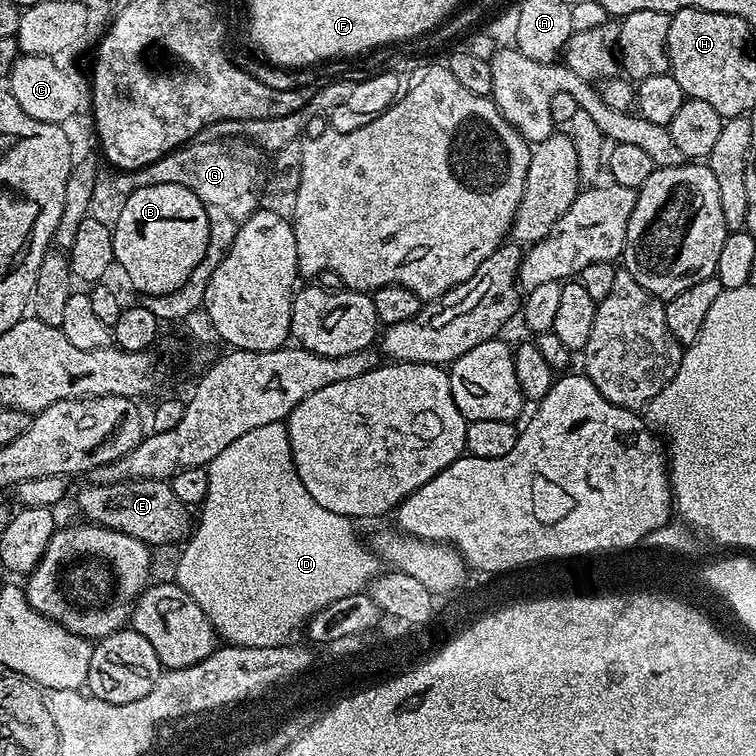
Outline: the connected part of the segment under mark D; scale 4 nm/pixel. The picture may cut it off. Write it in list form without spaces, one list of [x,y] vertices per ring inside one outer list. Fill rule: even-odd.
[[[283,423],[267,424],[258,426],[250,430],[250,434],[242,434],[242,438],[234,438],[218,458],[214,458],[206,465],[208,470],[208,493],[202,505],[204,517],[197,519],[194,524],[194,531],[189,535],[186,543],[179,549],[180,557],[176,560],[175,583],[180,585],[194,602],[202,608],[206,618],[216,629],[217,637],[221,641],[237,648],[273,648],[282,646],[280,640],[284,640],[292,628],[304,616],[308,615],[313,608],[319,608],[320,605],[329,605],[330,602],[338,602],[338,598],[346,598],[355,592],[362,592],[367,589],[368,585],[380,575],[382,571],[382,561],[375,552],[364,548],[356,541],[356,536],[352,533],[353,521],[347,516],[334,514],[334,510],[326,510],[306,494],[306,486],[302,486],[302,478],[298,478],[298,470],[294,466],[294,458],[290,450],[290,438],[288,429]]]

